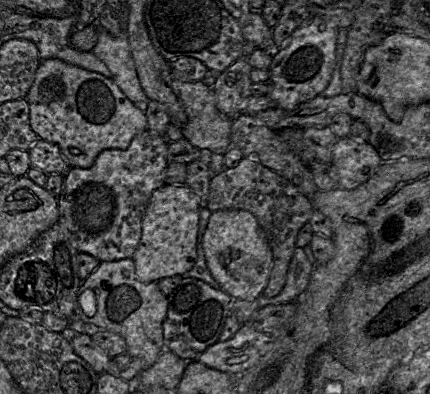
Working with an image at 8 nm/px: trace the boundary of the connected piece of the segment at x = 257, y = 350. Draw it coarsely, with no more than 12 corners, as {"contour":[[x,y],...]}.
{"contour":[[241,325],[196,361],[236,375],[272,348],[273,334]]}

